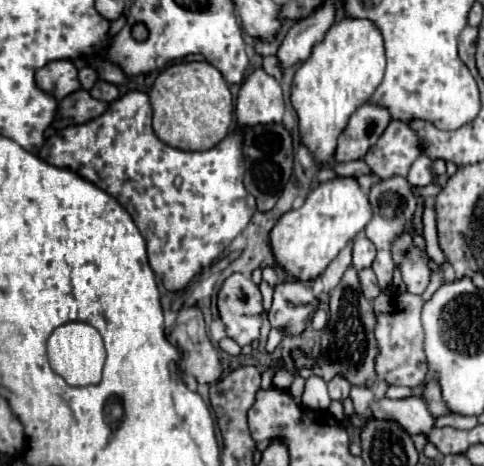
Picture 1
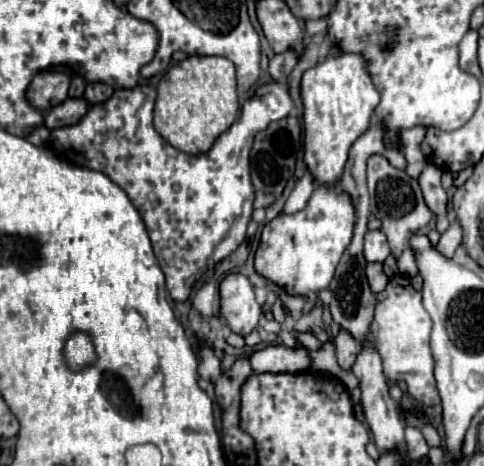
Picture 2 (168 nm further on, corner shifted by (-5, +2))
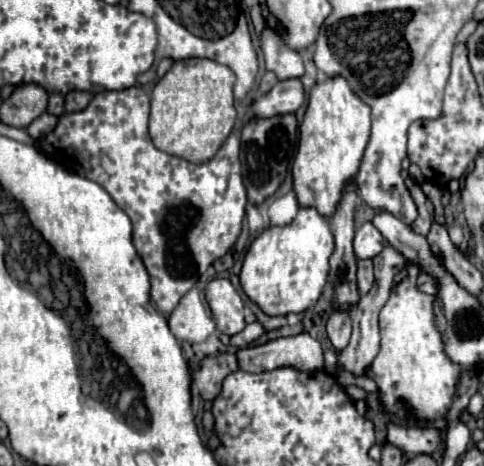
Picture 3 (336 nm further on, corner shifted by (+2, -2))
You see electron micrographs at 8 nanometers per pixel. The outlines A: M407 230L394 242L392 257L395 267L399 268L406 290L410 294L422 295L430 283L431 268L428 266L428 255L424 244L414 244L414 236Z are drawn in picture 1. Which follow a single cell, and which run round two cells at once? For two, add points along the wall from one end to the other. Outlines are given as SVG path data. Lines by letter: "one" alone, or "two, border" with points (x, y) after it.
A: one

